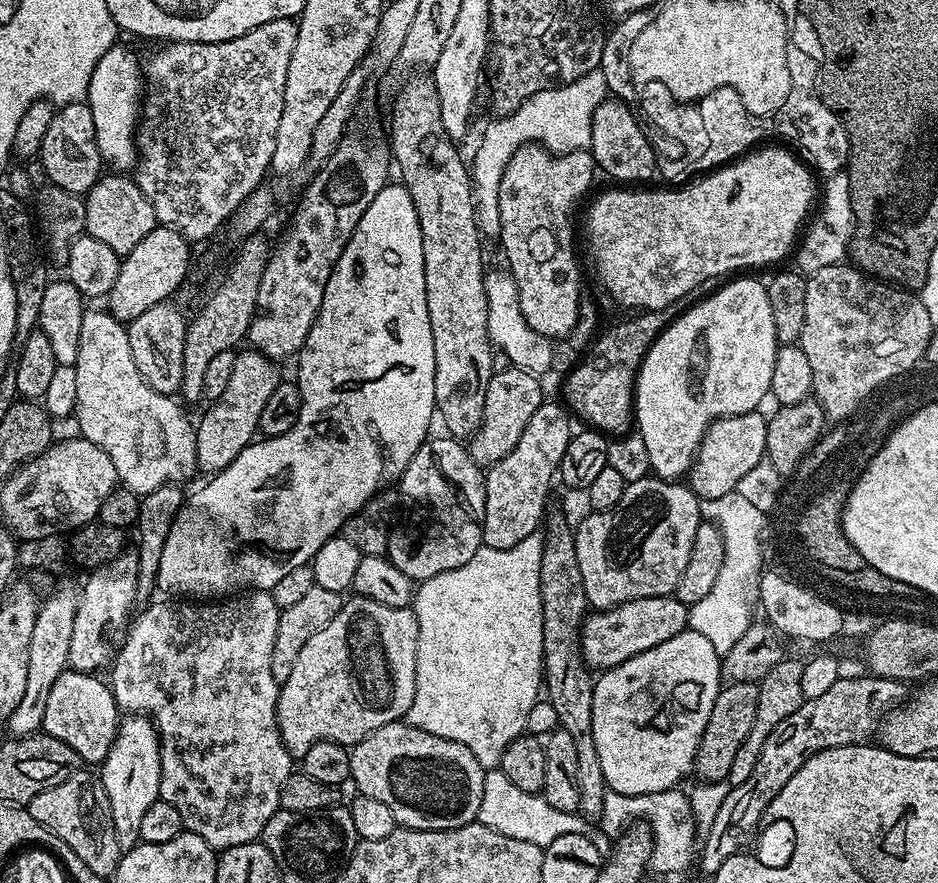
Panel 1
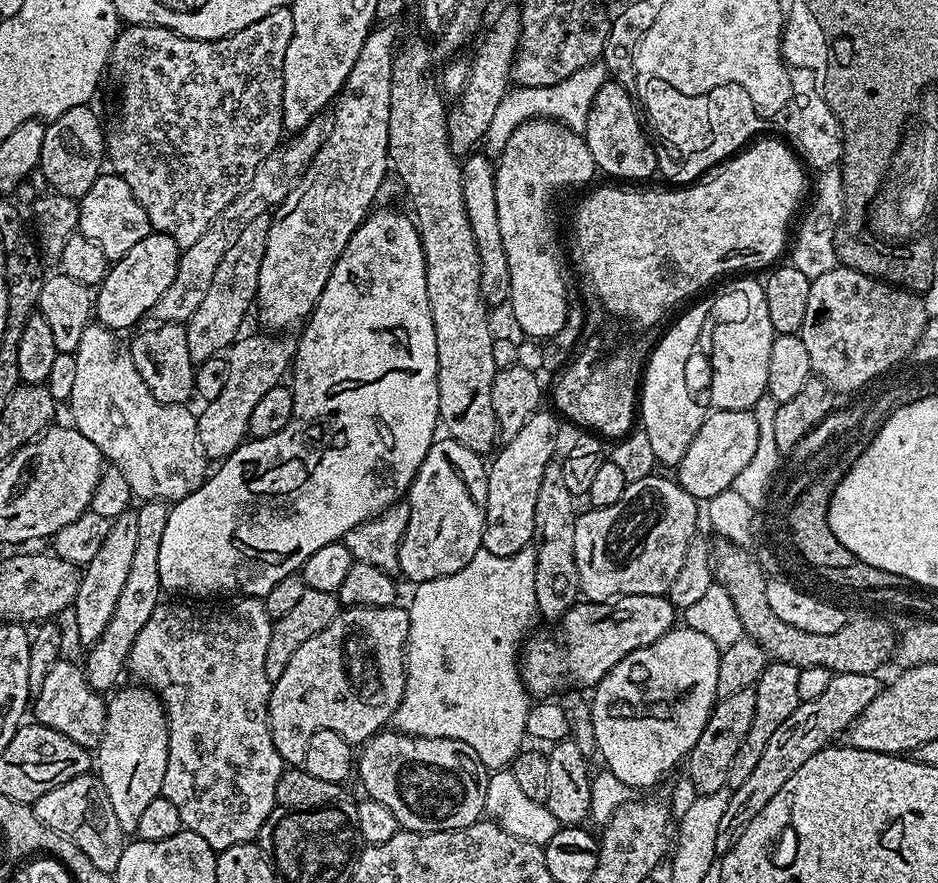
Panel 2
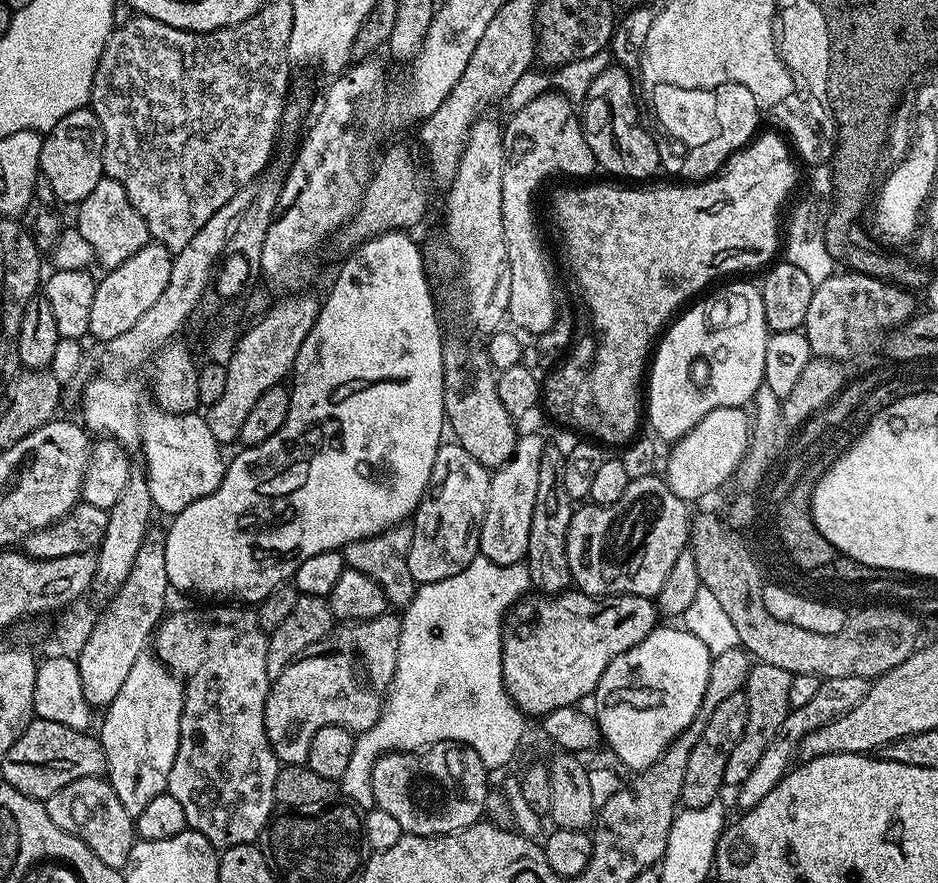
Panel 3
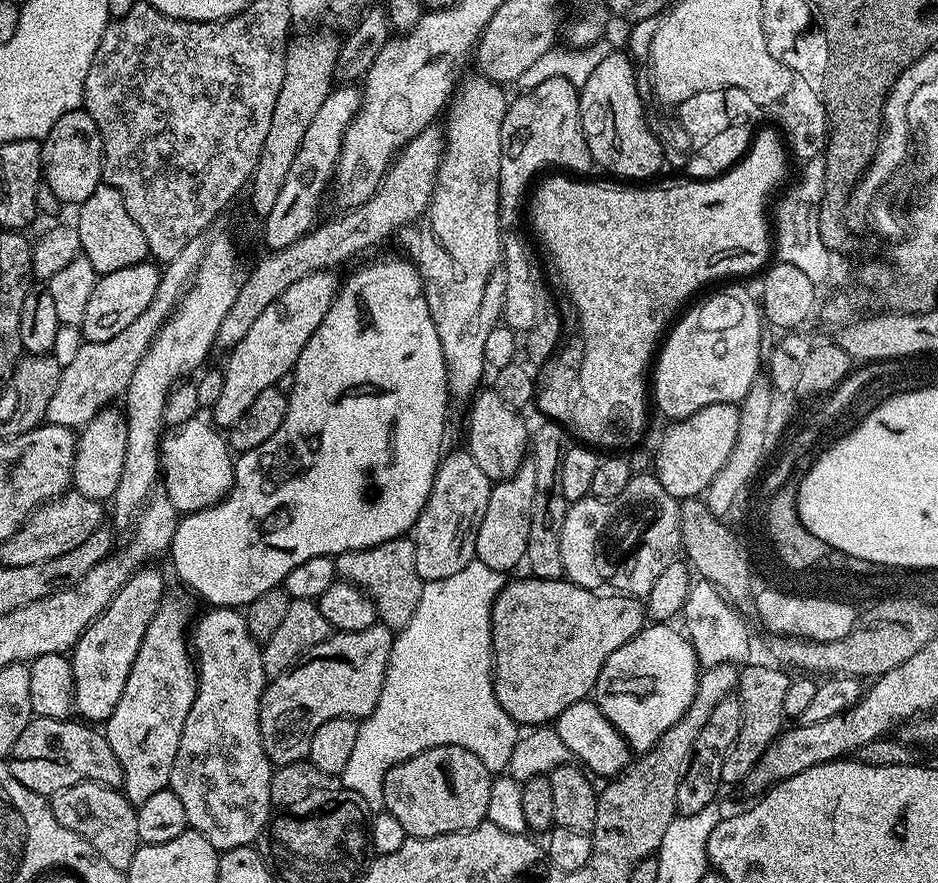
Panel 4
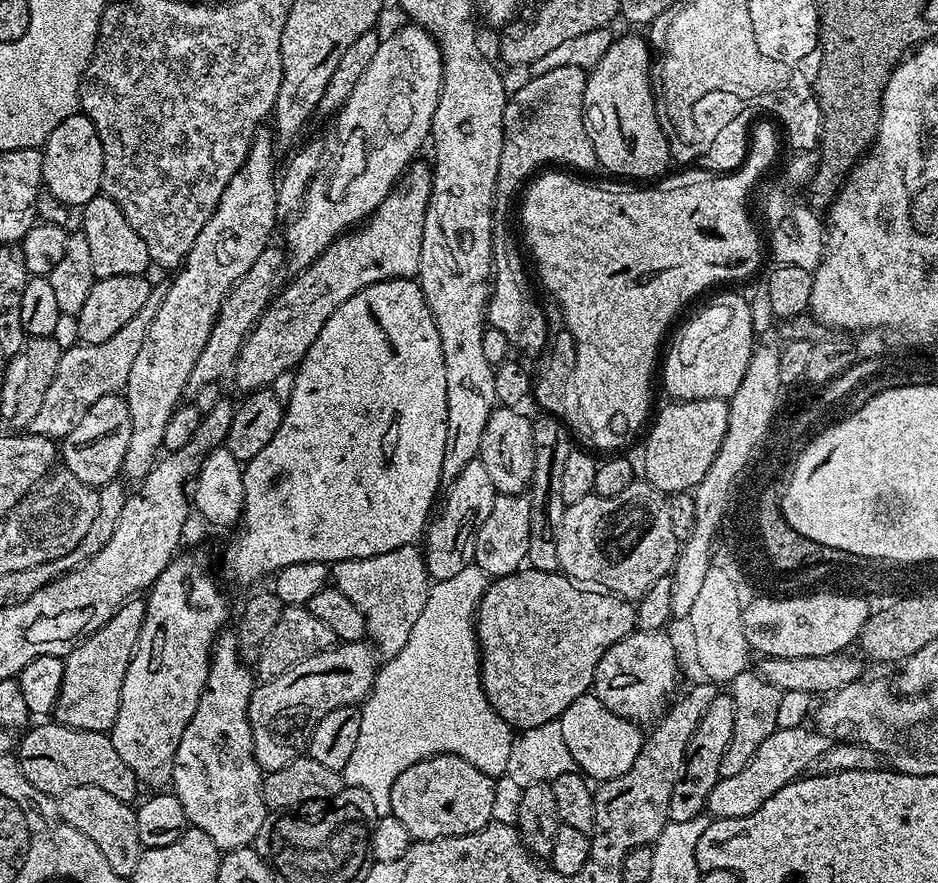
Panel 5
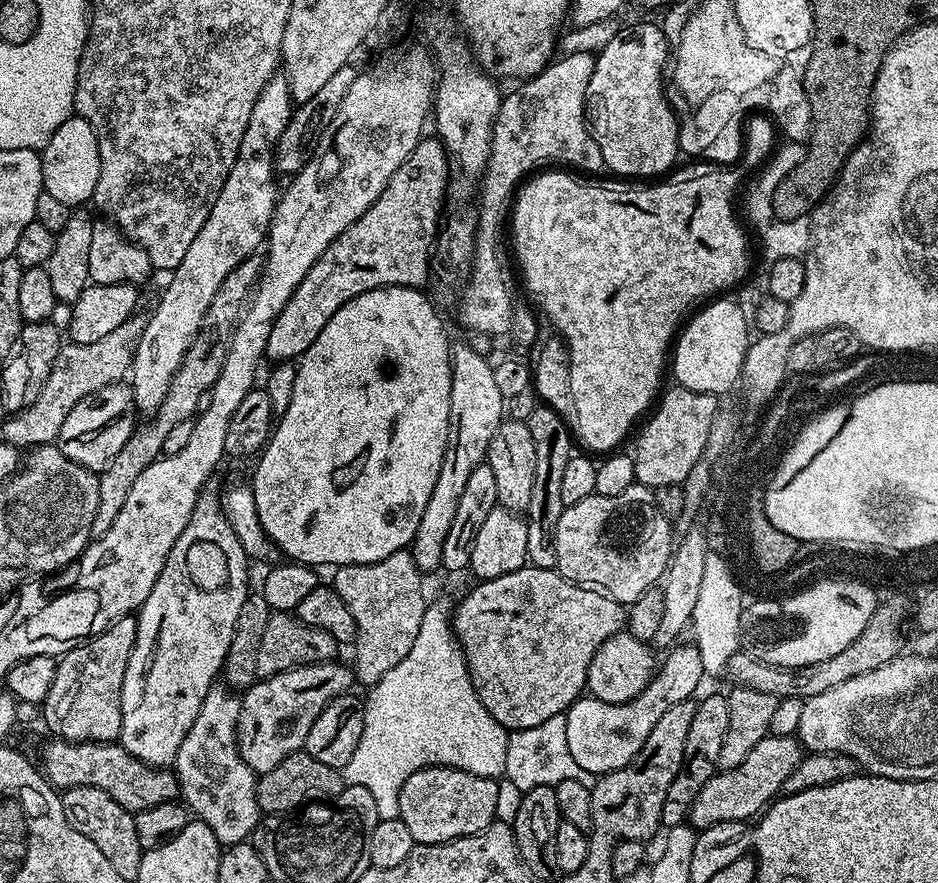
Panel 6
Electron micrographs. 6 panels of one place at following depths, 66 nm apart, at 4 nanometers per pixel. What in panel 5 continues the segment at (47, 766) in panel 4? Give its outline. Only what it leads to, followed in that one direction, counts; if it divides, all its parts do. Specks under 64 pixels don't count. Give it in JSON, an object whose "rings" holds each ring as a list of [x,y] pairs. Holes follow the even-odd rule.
{"rings":[[[55,722],[37,724],[40,724],[37,728],[32,726],[25,731],[18,745],[20,769],[35,788],[58,798],[74,786],[98,786],[98,790],[106,790],[106,794],[114,794],[119,800],[137,799],[138,781],[134,770],[122,762],[109,733],[78,730]]]}

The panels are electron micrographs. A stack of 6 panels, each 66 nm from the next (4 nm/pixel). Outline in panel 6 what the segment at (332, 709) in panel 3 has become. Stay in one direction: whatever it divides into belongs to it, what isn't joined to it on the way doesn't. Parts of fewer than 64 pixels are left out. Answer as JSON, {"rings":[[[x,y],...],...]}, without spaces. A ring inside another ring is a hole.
{"rings":[[[341,662],[326,664],[311,664],[294,670],[286,670],[282,674],[274,674],[267,678],[257,679],[251,688],[243,693],[240,701],[240,717],[236,727],[236,741],[238,750],[242,754],[242,762],[250,766],[250,770],[257,774],[274,770],[282,758],[301,751],[310,734],[310,726],[314,726],[314,718],[322,714],[322,710],[335,696],[343,696],[354,684],[354,672]]]}

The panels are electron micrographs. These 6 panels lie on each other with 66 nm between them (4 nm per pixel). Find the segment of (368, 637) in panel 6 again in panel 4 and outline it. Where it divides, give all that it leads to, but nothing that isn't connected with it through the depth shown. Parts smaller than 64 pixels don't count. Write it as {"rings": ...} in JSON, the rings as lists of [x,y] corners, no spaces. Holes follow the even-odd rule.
{"rings":[[[402,535],[373,548],[343,552],[334,559],[337,577],[341,581],[356,585],[357,588],[363,588],[372,599],[379,623],[399,630],[406,626],[406,622],[410,622],[425,585],[414,566],[414,542],[411,538]]]}

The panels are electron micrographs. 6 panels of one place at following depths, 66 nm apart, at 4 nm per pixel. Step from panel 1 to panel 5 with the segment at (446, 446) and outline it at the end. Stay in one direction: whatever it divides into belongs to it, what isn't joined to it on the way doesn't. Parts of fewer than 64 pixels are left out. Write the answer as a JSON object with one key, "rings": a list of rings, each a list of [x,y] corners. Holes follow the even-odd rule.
{"rings":[[[479,458],[470,461],[447,488],[443,493],[444,505],[441,508],[439,505],[438,514],[431,517],[422,537],[424,565],[433,581],[454,578],[454,574],[459,574],[461,570],[466,570],[466,566],[474,563],[476,535],[482,522],[486,522],[490,515],[490,506],[494,506],[498,495],[494,482],[490,482],[490,474],[486,474],[486,466],[482,466]]]}

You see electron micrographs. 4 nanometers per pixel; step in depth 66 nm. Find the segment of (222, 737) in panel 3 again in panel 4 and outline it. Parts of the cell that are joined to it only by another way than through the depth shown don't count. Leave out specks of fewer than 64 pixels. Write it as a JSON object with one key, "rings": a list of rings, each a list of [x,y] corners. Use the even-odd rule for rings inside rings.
{"rings":[[[215,606],[207,611],[197,624],[195,621],[190,632],[196,665],[196,697],[190,714],[186,714],[186,726],[182,726],[182,742],[178,742],[170,787],[182,801],[189,829],[201,832],[210,846],[225,852],[238,846],[255,845],[267,829],[274,812],[270,798],[274,765],[262,746],[260,733],[260,699],[266,687],[261,645],[250,634],[243,611]]]}

